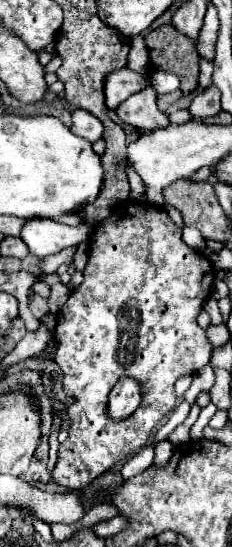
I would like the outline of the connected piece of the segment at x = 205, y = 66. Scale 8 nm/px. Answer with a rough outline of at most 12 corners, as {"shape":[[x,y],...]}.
{"shape":[[200,60],[200,86],[212,82],[214,66],[208,60]]}

